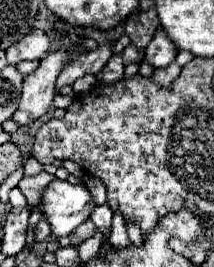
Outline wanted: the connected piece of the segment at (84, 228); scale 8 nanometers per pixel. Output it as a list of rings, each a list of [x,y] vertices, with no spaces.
[[[87,219],[87,221],[83,221],[71,235],[67,235],[67,237],[63,237],[63,239],[57,239],[57,241],[59,241],[59,245],[63,245],[63,247],[67,247],[67,245],[77,247],[83,239],[91,237],[93,231],[95,231],[95,225],[93,225],[91,219]]]

